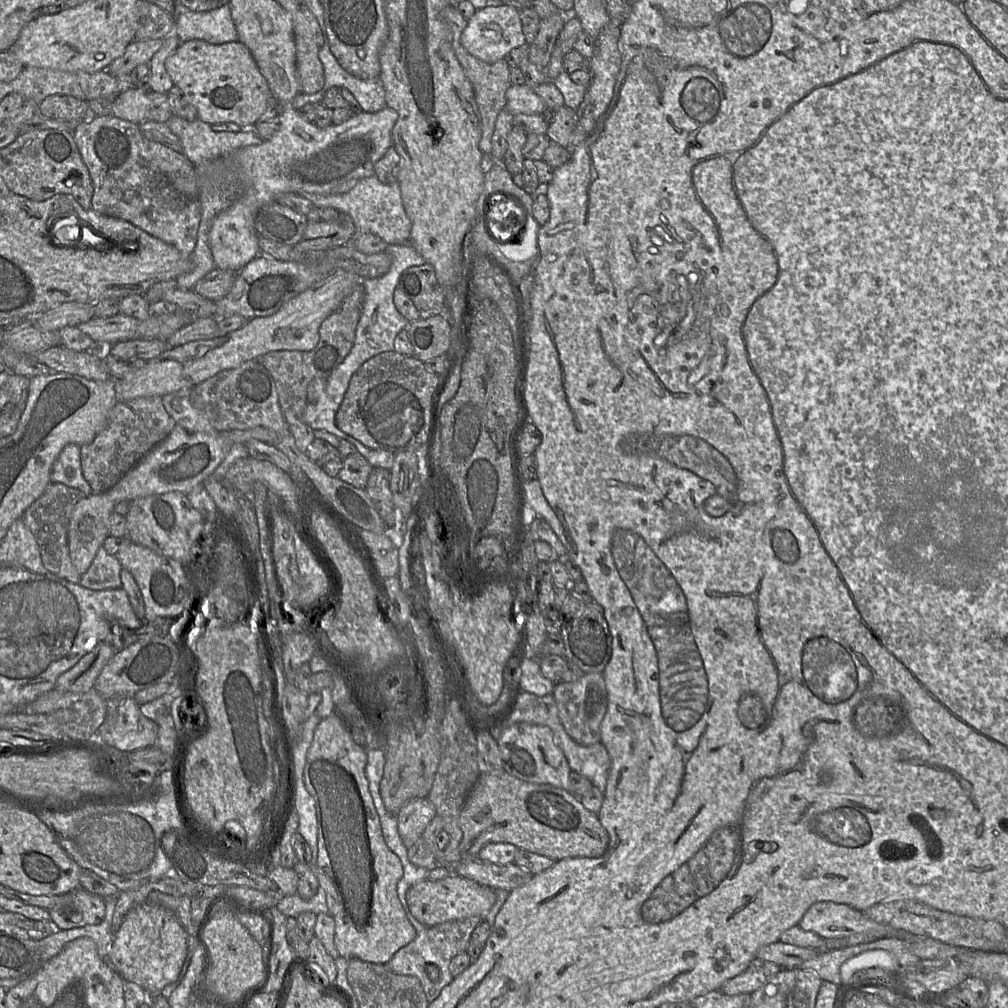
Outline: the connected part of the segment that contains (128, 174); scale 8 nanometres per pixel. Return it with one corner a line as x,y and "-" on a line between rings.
113,114
89,117
72,134
93,183
91,208
128,221
191,257
202,208
195,166
183,152
145,138
139,124

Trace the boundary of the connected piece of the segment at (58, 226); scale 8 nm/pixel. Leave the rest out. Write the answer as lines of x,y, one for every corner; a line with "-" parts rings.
73,215
57,218
52,226
51,235
55,242
66,248
90,247
95,232
82,225

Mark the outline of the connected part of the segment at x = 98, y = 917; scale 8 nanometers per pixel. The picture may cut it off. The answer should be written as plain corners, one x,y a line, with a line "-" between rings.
77,888
60,895
59,902
48,910
50,921
60,930
98,925
105,916
104,899

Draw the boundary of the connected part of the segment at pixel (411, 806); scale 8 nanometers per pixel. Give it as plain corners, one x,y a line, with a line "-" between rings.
427,797
412,799
400,809
397,815
398,832
407,849
422,836
435,815
436,809

